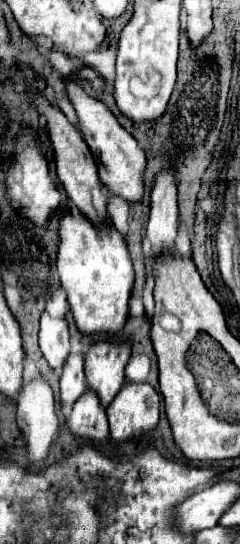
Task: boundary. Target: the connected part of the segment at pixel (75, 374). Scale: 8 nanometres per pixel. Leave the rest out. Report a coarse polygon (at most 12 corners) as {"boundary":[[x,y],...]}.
{"boundary":[[71,353],[61,373],[61,401],[85,391],[83,353]]}

